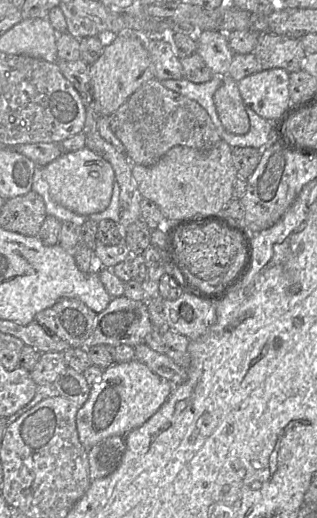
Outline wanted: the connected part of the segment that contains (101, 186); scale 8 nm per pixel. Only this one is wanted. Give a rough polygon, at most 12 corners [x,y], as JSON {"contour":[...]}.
{"contour":[[87,147],[43,167],[52,200],[79,215],[106,209],[111,164]]}

